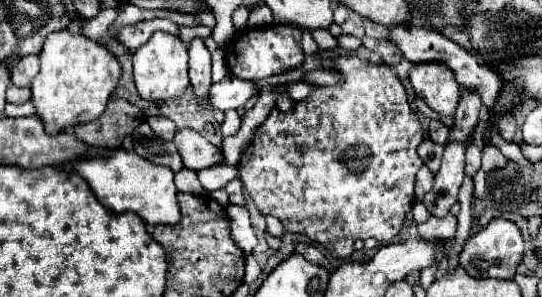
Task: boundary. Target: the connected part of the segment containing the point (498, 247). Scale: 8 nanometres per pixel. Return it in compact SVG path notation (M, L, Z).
M495 218L489 222L487 228L483 228L481 232L477 232L467 240L459 262L461 262L461 268L473 278L509 280L515 276L515 270L523 258L523 250L525 250L525 242L517 224L503 218Z

